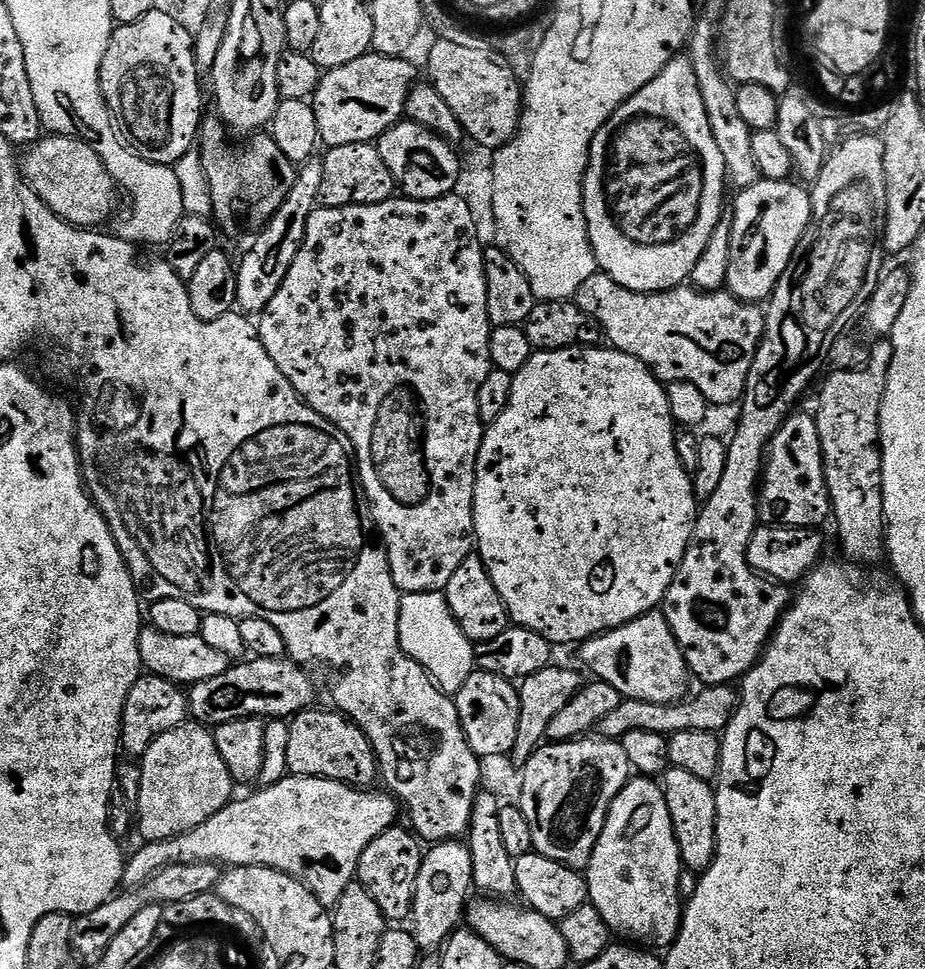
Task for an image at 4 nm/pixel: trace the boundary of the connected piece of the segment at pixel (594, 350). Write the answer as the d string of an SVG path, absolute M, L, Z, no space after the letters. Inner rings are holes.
M581 346L553 352L533 351L526 366L522 366L522 370L512 377L510 402L506 402L506 410L502 410L496 421L485 427L484 441L476 463L475 551L490 574L490 582L494 582L494 590L502 594L509 621L515 627L536 631L552 646L579 646L585 640L613 632L615 628L659 609L664 603L670 582L674 582L674 574L686 554L688 543L692 541L692 529L696 527L698 515L698 501L692 489L692 477L689 469L684 469L680 452L676 449L678 428L670 414L665 385L638 358L625 352L617 352L611 346L600 347Z

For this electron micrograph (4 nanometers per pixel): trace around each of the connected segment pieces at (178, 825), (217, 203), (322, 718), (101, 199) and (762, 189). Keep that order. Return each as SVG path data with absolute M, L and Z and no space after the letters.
M189 722L162 734L139 761L142 791L134 809L134 824L145 841L165 840L202 826L218 810L232 803L234 781L218 754L216 737L205 725Z
M207 117L201 123L198 149L211 192L211 215L223 231L230 232L236 226L236 218L249 212L252 221L267 223L294 188L298 170L269 133L253 135L245 148L230 144L228 139L229 133L217 117Z
M339 711L297 712L288 724L288 741L286 742L286 762L288 770L294 776L313 776L337 780L350 784L353 788L367 789L378 780L376 751L360 729L359 724L352 723Z
M45 135L27 149L28 157L23 157L24 179L31 188L46 202L50 210L60 219L76 228L95 229L108 215L113 215L118 189L106 166L80 140L71 136Z
M761 178L749 188L739 189L740 197L736 205L731 205L732 237L726 288L747 304L759 305L771 297L812 221L814 209L809 189L792 183L791 179Z

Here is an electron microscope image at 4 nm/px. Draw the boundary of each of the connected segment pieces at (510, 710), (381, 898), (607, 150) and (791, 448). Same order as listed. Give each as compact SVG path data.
M473 670L454 699L458 706L458 718L462 722L462 730L466 734L466 742L476 756L511 753L514 738L518 738L520 709L520 694L517 685L511 679L496 673Z
M393 826L378 834L378 838L374 838L374 842L362 850L356 871L356 880L370 894L370 898L378 902L378 910L382 910L385 921L388 922L404 922L400 920L407 921L411 917L415 883L418 882L425 856L421 841L407 827L400 827Z
M677 54L666 65L661 72L656 75L638 94L634 94L594 134L594 142L590 146L588 155L588 165L584 175L584 213L586 214L586 226L588 227L588 237L592 243L592 249L596 255L596 262L599 271L604 272L618 286L622 286L631 292L669 292L672 288L681 287L689 279L691 271L702 257L702 252L706 249L706 244L710 241L710 236L714 233L714 228L726 211L724 205L724 184L726 188L726 173L724 170L724 159L722 150L718 150L718 142L714 142L714 134L710 126L710 118L706 110L706 102L702 102L702 90L698 86L696 77L696 66L691 59L688 60L684 54Z
M811 411L799 412L789 416L778 430L778 434L774 434L774 438L768 443L768 451L764 457L764 470L758 489L758 520L764 526L819 529L820 523L824 519L827 521L832 514L832 503L824 473L824 455L816 433L816 417Z

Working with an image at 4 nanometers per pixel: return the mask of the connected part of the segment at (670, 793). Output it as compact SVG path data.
M669 767L662 777L662 787L666 798L666 810L670 810L670 818L674 826L674 834L680 851L680 863L695 874L702 874L716 857L716 819L718 818L718 806L716 805L716 789L709 781L698 778L686 770L678 770Z

